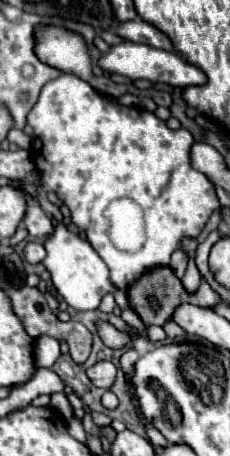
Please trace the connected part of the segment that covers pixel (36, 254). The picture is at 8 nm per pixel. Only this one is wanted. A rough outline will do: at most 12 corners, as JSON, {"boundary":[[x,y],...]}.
{"boundary":[[27,243],[23,257],[27,263],[41,263],[45,247]]}

